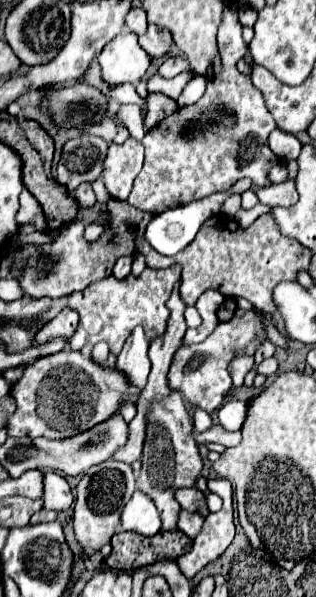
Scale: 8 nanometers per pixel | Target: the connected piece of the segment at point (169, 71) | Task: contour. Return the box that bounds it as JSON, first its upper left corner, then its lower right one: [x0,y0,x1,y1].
[158,58,188,78]

